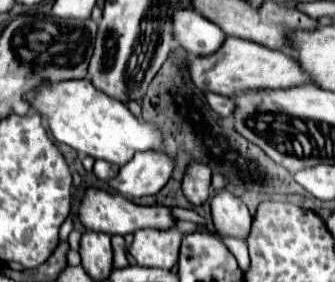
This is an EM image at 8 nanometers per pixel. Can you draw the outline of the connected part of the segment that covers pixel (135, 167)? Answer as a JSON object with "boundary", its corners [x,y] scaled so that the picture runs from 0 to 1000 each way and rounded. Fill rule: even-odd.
{"boundary":[[[436,532],[358,596],[328,667],[376,702],[454,695],[507,638],[519,589],[519,567],[490,532]]]}

